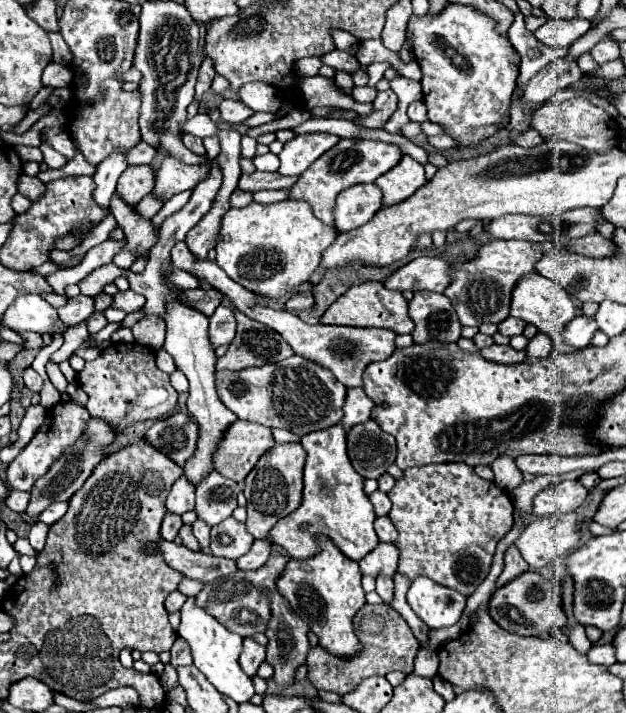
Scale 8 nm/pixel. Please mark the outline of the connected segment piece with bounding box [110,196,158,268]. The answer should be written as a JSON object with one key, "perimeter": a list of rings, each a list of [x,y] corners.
{"perimeter":[[[112,196],[112,204],[110,204],[110,212],[114,214],[116,222],[124,228],[124,234],[128,238],[126,248],[121,250],[114,256],[114,264],[120,268],[130,268],[132,262],[136,260],[136,256],[140,254],[148,254],[148,250],[154,246],[154,242],[158,240],[158,232],[154,230],[150,220],[140,218],[132,206],[120,202],[118,196]]]}

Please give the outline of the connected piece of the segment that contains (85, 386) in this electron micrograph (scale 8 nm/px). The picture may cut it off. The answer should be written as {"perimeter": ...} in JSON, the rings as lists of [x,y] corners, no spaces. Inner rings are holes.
{"perimeter":[[[120,342],[104,348],[96,360],[88,362],[86,368],[78,372],[78,384],[88,394],[86,410],[90,416],[106,422],[116,434],[134,422],[144,422],[146,418],[166,418],[178,404],[178,392],[172,388],[168,374],[156,368],[154,352],[136,342]]]}

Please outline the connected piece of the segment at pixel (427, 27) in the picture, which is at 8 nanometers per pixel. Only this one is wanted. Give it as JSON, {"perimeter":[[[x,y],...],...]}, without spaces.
{"perimeter":[[[448,4],[438,14],[412,14],[408,32],[412,34],[412,54],[422,68],[422,92],[428,120],[442,124],[458,146],[478,144],[498,132],[498,124],[508,114],[510,98],[520,74],[520,52],[512,46],[508,36],[498,32],[498,22],[474,6]]]}

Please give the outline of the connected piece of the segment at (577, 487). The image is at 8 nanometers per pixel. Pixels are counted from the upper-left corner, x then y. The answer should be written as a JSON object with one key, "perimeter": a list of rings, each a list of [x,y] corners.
{"perimeter":[[[562,480],[554,486],[544,488],[534,498],[534,514],[536,516],[552,516],[562,512],[574,512],[584,504],[588,490],[576,480]]]}

